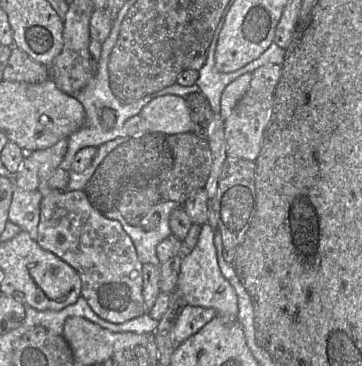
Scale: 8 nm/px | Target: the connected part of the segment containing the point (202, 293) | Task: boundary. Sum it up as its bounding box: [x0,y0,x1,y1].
[177,223,238,322]

